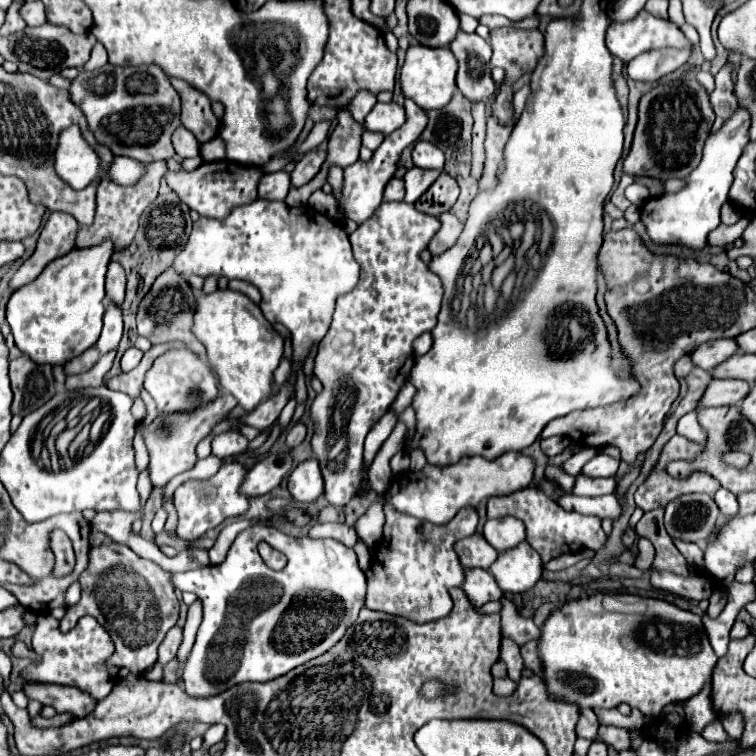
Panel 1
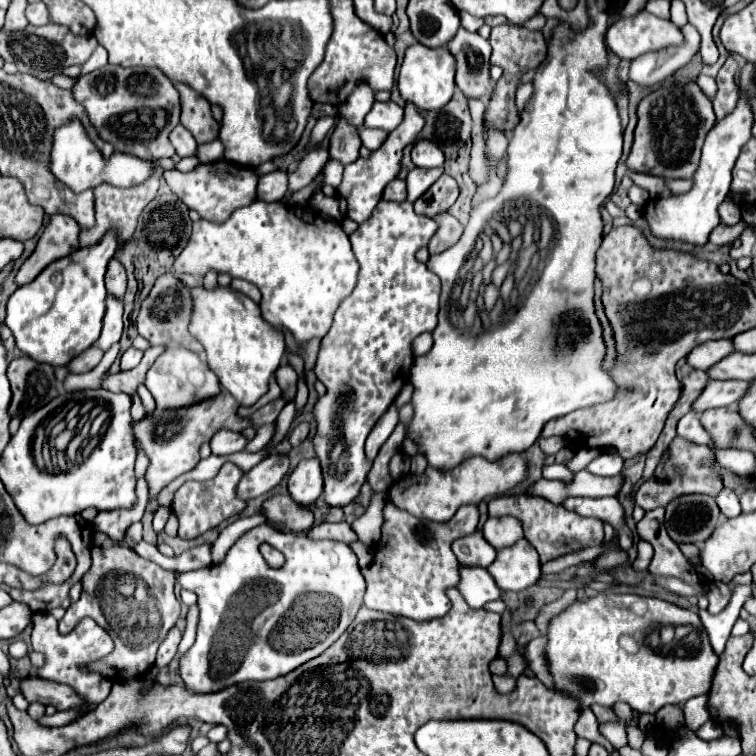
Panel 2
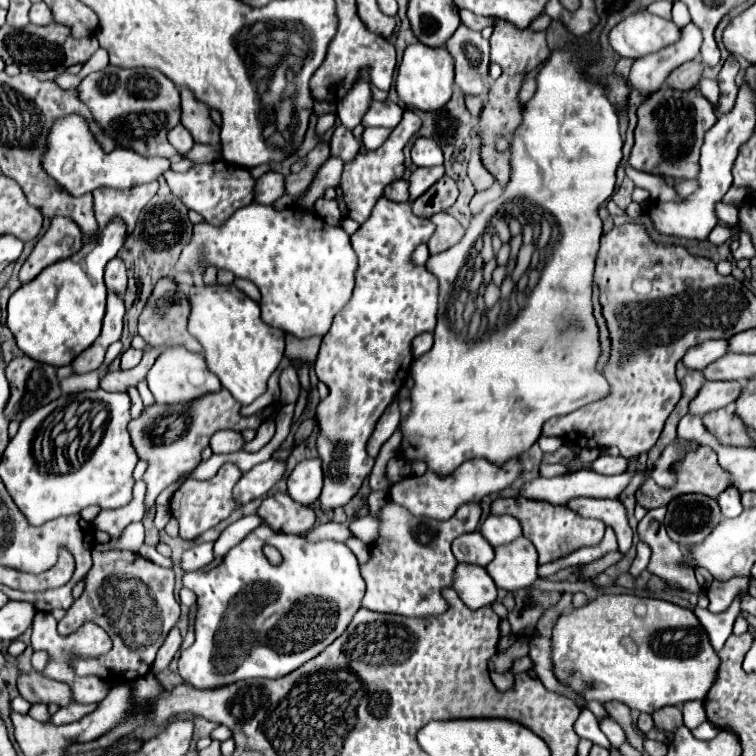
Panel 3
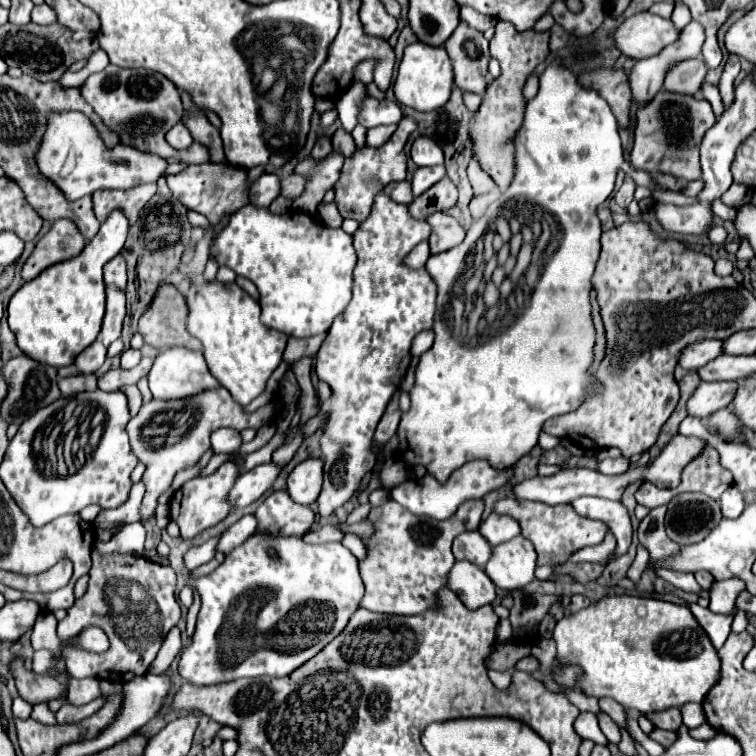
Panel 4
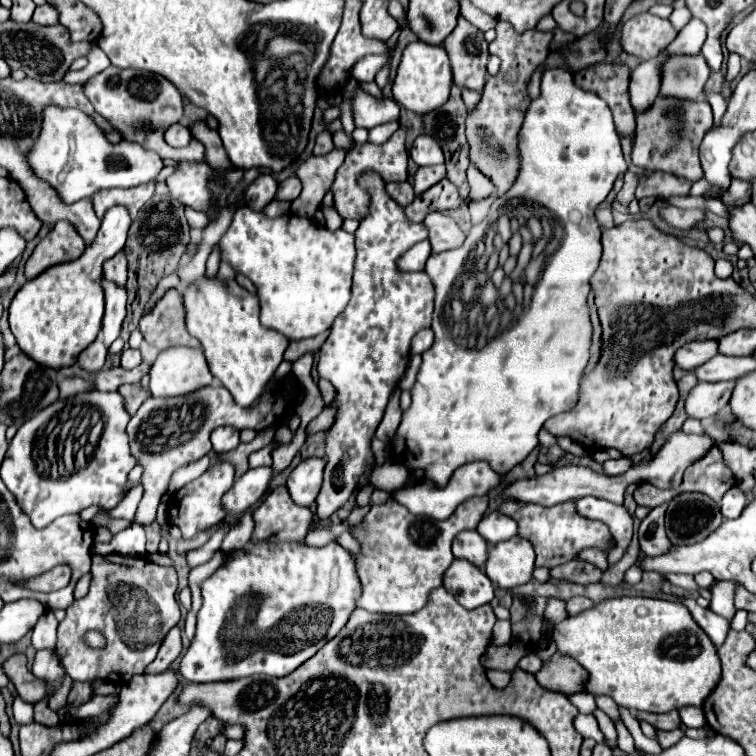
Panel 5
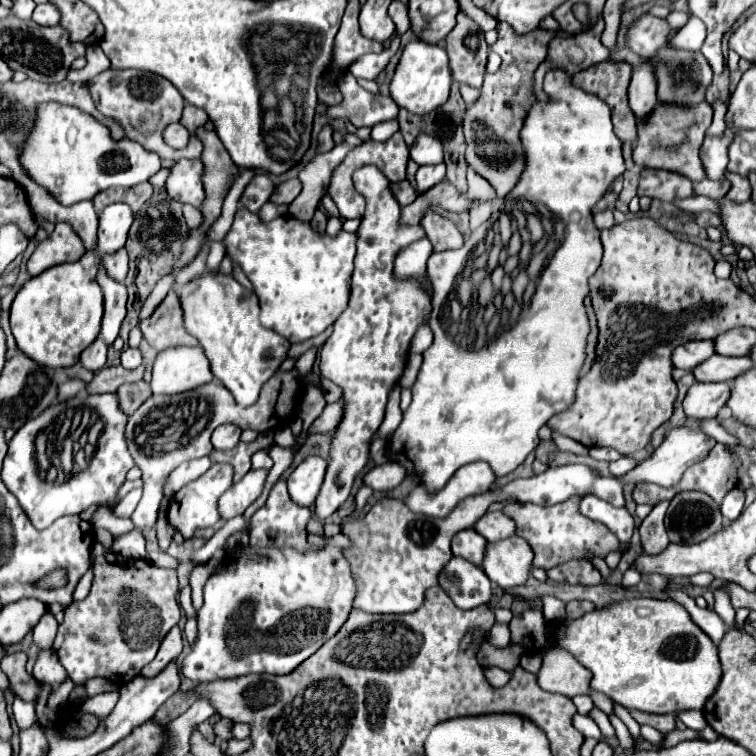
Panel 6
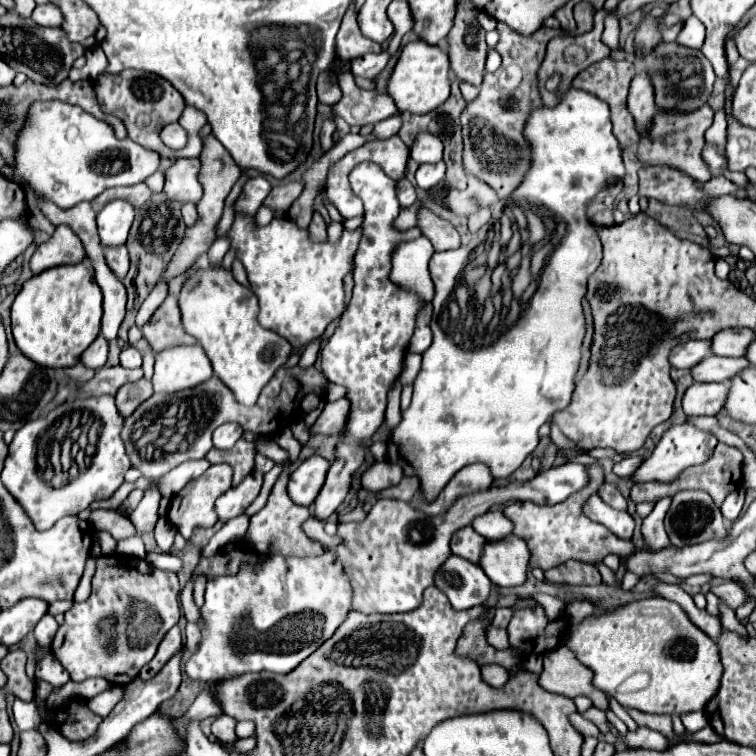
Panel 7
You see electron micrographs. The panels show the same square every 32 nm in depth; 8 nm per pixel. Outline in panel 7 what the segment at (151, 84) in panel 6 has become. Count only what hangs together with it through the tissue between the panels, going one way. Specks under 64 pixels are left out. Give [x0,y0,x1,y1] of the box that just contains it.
[92,70,186,158]

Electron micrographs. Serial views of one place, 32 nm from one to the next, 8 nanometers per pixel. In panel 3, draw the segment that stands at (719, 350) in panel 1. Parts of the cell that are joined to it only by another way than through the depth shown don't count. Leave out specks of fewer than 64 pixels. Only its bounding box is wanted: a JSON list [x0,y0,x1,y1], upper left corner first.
[682,340,730,370]

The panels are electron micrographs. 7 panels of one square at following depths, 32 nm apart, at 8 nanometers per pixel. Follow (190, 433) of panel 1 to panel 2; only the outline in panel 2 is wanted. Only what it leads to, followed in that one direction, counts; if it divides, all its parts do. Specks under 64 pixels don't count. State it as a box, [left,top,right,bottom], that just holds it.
[134,392,250,498]

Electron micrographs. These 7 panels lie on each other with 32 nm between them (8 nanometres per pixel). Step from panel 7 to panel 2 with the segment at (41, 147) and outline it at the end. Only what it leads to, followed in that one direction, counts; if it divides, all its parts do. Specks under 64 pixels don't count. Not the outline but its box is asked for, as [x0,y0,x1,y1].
[50,120,174,192]

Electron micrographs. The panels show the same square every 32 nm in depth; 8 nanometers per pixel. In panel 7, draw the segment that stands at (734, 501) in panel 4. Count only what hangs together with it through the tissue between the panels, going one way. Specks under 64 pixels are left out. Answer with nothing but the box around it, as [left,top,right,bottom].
[722,488,744,520]

